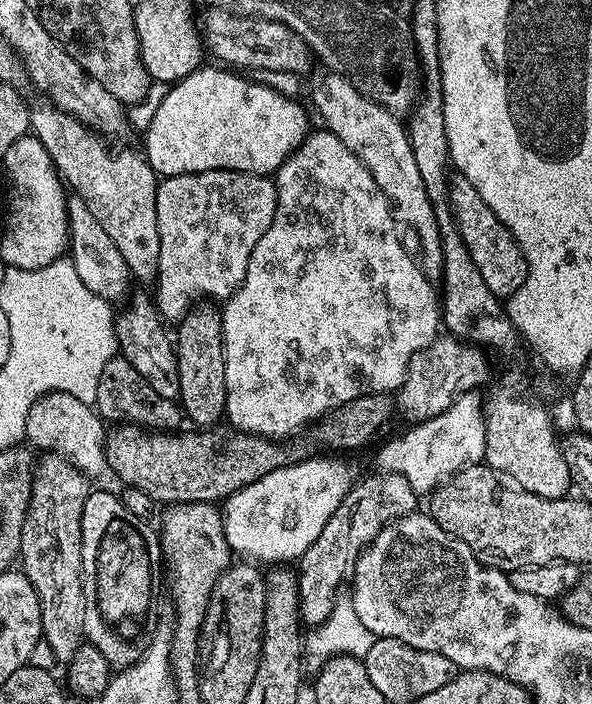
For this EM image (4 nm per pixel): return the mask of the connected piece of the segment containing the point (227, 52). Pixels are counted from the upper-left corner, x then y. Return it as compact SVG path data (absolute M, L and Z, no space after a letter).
M223 10L209 11L206 44L221 63L239 68L256 68L266 72L304 74L310 68L311 48L284 23L253 16L239 16Z

